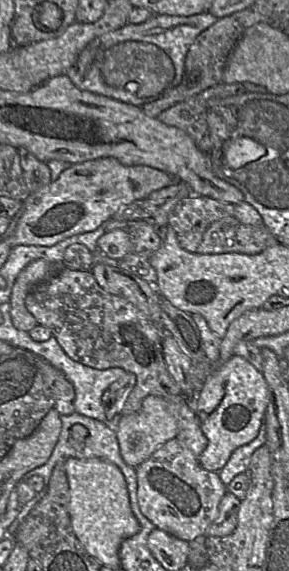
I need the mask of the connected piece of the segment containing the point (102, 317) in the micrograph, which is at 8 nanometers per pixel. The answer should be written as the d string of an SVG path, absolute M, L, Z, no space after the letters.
M63 267L35 286L28 293L25 305L38 325L51 330L72 360L98 370L122 368L133 373L136 384L126 401L154 395L173 405L178 414L176 439L196 458L200 456L208 442L201 430L201 417L194 410L194 400L188 400L172 379L163 357L159 331L142 311L125 299L105 291L91 271Z

